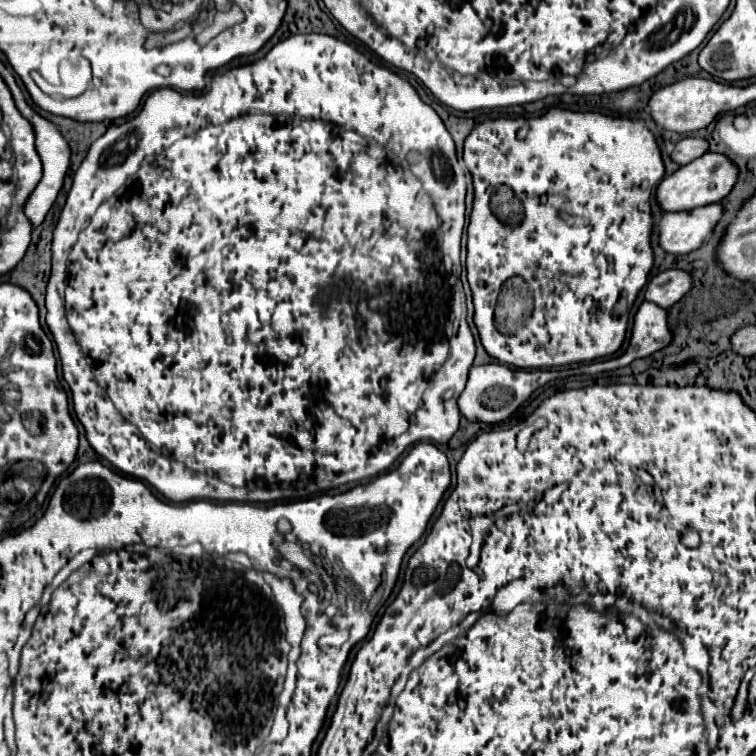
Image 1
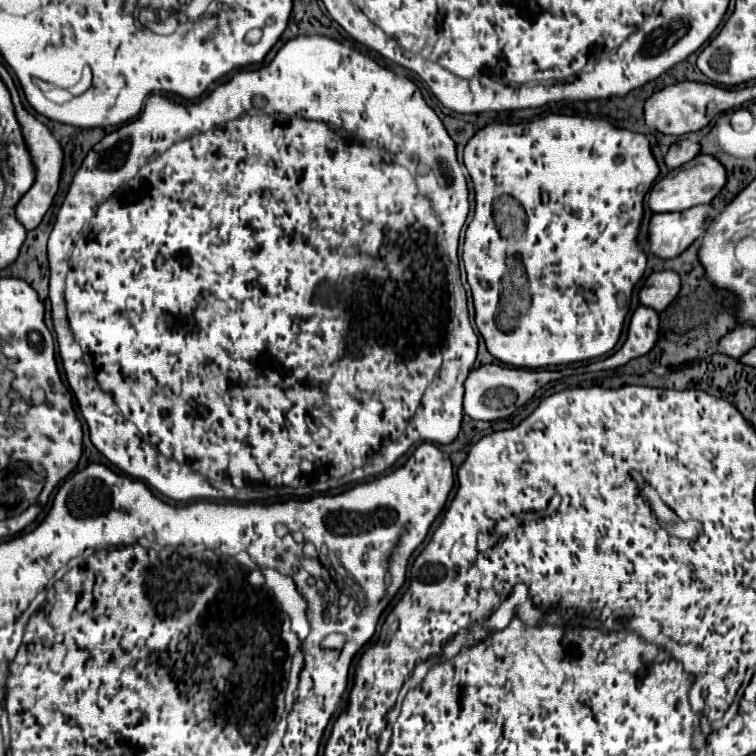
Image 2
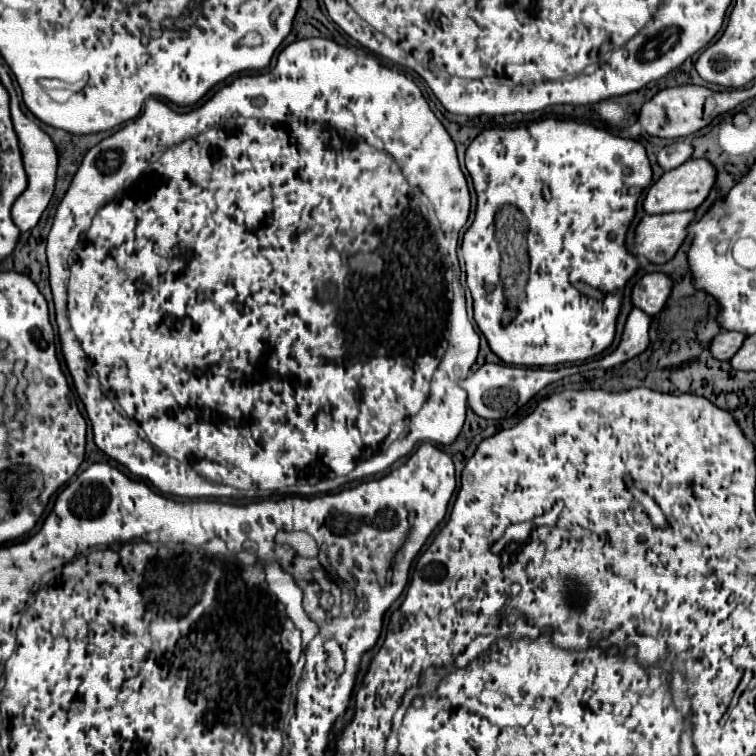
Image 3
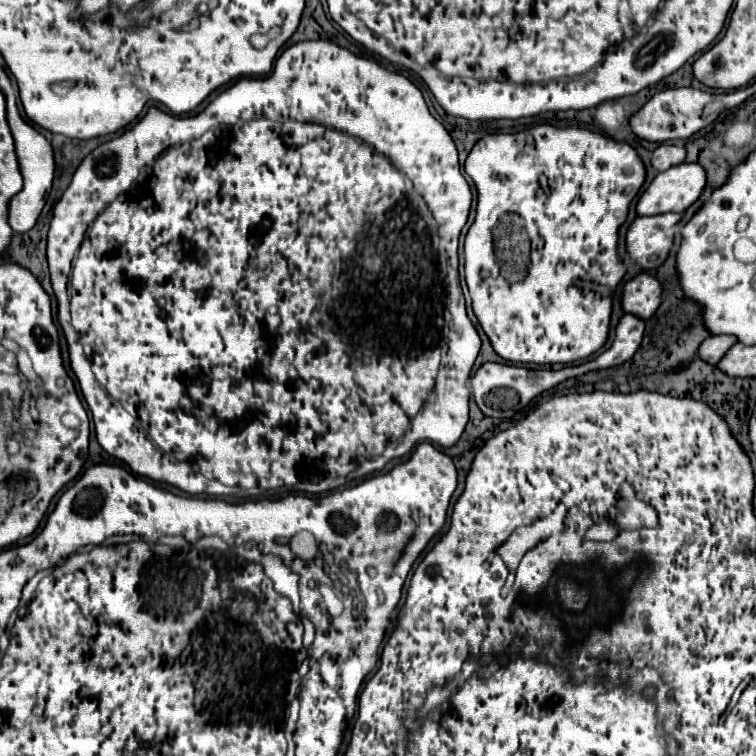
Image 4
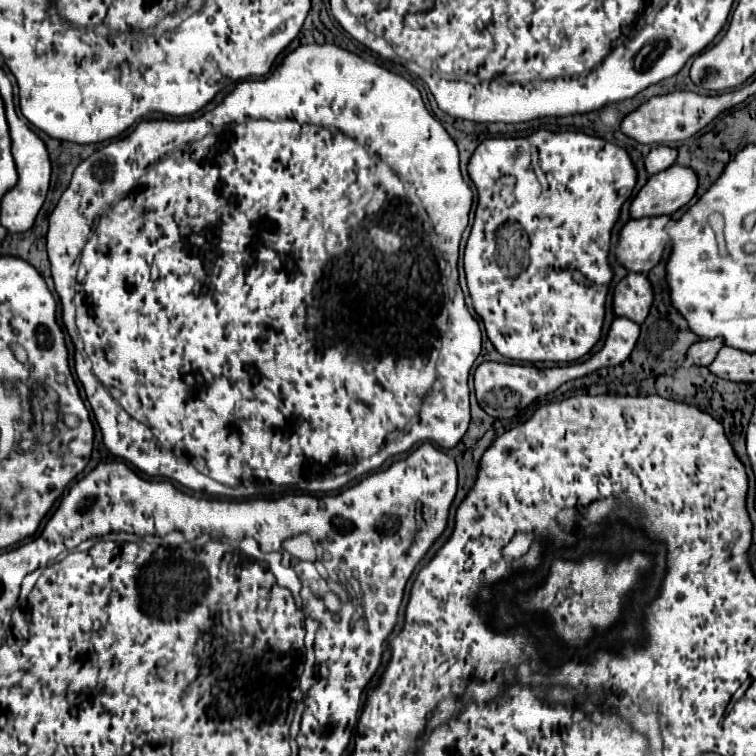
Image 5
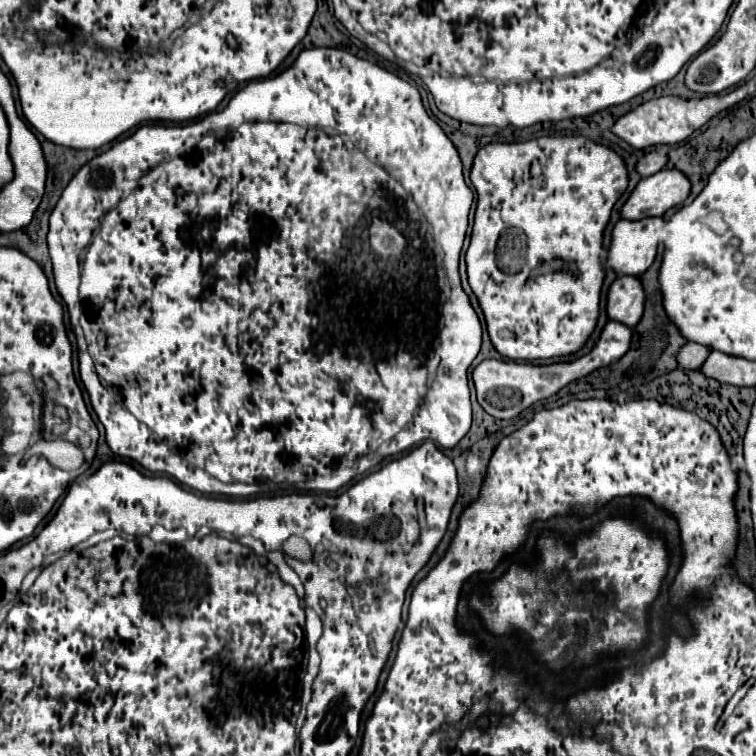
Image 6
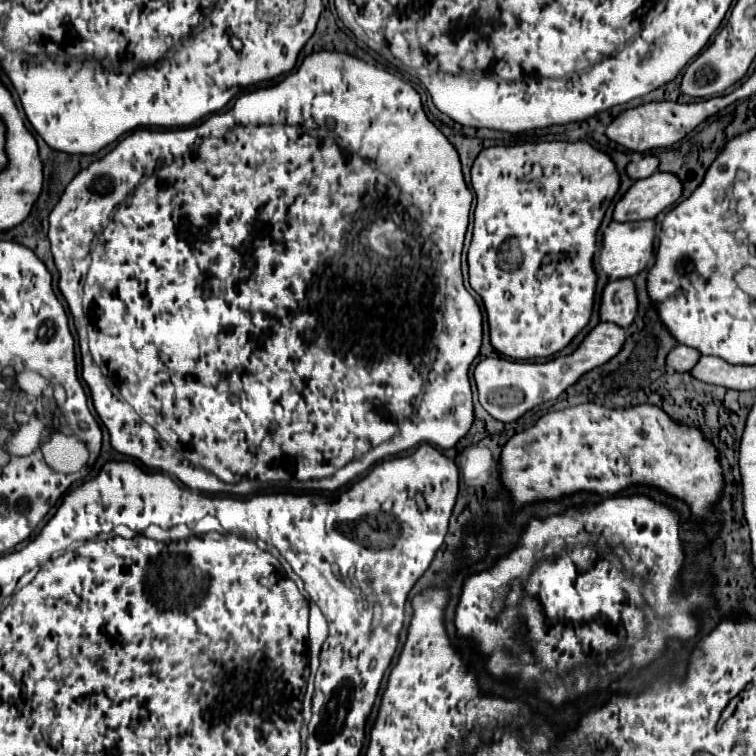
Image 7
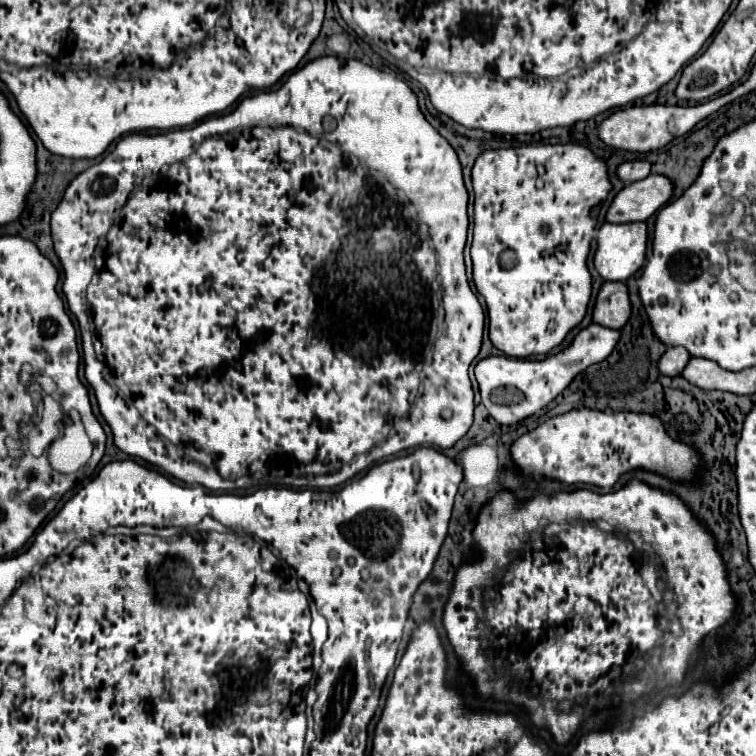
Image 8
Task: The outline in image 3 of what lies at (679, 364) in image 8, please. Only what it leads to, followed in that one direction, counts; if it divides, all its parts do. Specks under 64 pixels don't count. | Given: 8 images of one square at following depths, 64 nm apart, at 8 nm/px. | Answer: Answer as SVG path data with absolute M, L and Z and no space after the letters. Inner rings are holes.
M720 332L714 340L712 340L712 346L710 346L710 352L714 358L718 360L730 360L738 350L740 346L744 344L748 336L742 334L742 332Z

